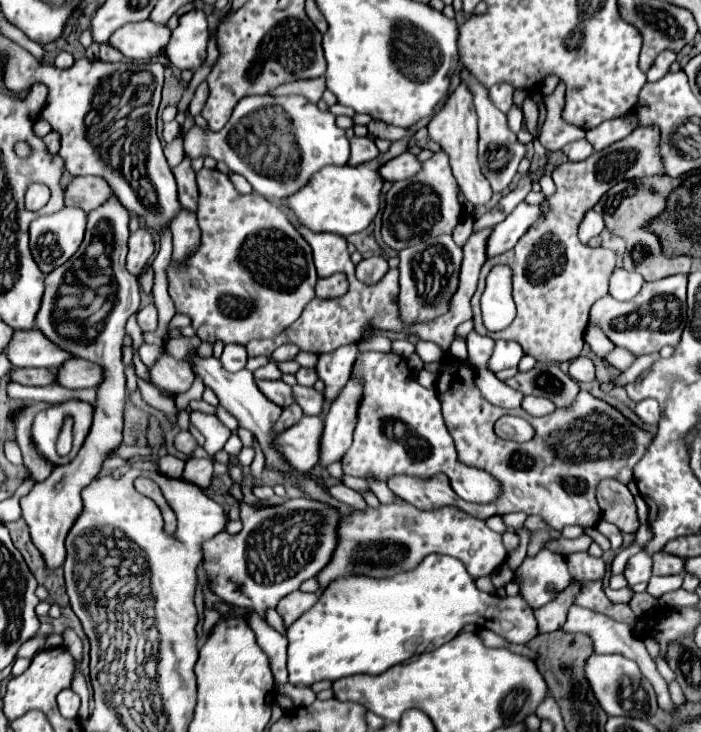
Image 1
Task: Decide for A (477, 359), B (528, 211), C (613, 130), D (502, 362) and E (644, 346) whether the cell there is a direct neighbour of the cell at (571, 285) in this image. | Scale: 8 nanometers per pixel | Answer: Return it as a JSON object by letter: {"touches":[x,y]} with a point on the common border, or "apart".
{"A":{"touches":[484,335]},"B":{"touches":[521,235]},"C":{"touches":[617,141]},"D":{"touches":[512,341]},"E":{"touches":[591,307]}}

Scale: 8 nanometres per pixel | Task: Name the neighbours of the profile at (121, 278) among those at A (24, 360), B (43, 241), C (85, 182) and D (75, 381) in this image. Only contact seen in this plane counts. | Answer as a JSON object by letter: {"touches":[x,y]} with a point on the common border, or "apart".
{"A":{"touches":[54,343]},"B":{"touches":[76,250]},"C":{"touches":[101,203]},"D":{"touches":[94,363]}}

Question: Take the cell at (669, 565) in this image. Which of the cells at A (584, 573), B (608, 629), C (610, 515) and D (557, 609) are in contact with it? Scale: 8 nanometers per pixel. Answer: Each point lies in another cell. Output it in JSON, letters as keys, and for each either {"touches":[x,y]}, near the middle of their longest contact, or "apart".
{"A":"apart","B":"apart","C":"apart","D":"apart"}

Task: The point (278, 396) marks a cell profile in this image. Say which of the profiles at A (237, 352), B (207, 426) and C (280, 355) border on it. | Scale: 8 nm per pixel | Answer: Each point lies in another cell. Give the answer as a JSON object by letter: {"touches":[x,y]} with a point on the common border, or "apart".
{"A":"apart","B":"apart","C":"apart"}

